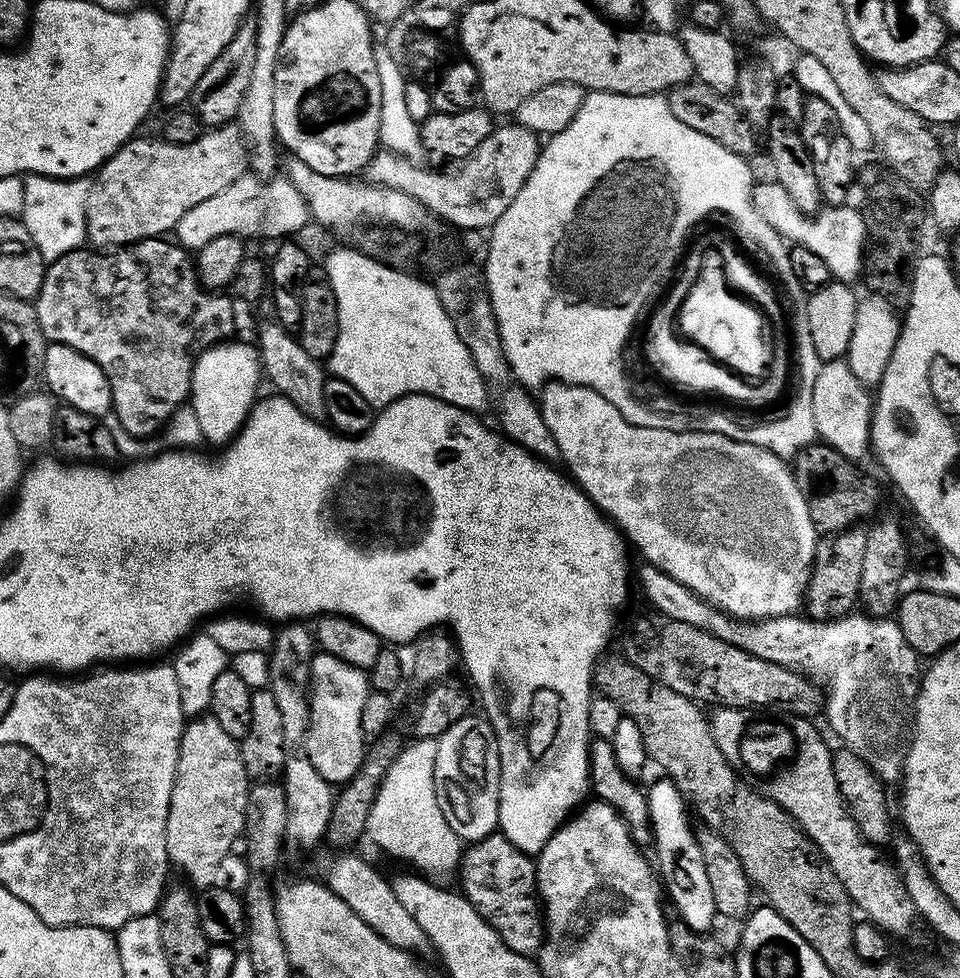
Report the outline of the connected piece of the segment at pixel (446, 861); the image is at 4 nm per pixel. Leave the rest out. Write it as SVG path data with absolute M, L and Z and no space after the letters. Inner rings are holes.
M420 738L415 741L417 744L410 743L400 753L400 756L390 766L389 772L385 775L384 781L382 781L380 789L377 791L376 800L373 803L373 808L370 810L369 820L367 824L366 836L370 838L378 847L384 852L389 852L392 856L397 856L400 860L410 860L425 877L428 878L440 878L436 876L446 876L451 871L452 873L457 869L462 855L462 841L460 836L453 828L448 825L446 818L442 814L442 806L438 806L438 794L436 793L436 787L434 786L434 758L436 757L436 740L432 738Z

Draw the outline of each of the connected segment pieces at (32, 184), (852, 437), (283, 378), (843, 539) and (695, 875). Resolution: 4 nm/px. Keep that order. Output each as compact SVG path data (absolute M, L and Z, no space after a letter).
M27 173L23 177L23 206L20 219L46 262L57 260L81 247L87 239L86 198L91 181L85 177L56 180L51 176Z
M847 359L826 360L821 363L814 381L813 404L816 434L823 443L853 462L860 462L864 455L869 455L874 396L854 376Z
M270 320L264 323L259 332L258 341L260 367L266 380L273 384L275 391L286 397L298 410L302 410L313 420L320 422L326 417L326 402L323 400L323 386L326 379L326 368L321 361L310 358L302 350L299 339L291 331L281 327L279 321Z
M860 526L850 527L844 532L824 534L817 539L816 553L812 559L812 577L808 579L806 593L806 612L811 619L836 620L847 616L857 607L866 540L867 531Z
M659 779L646 788L648 807L652 814L654 845L656 844L654 864L667 899L669 896L676 907L675 915L695 932L708 932L717 923L718 913L706 875L706 862L702 862L702 850L696 841L696 832L688 821L686 798L671 780Z

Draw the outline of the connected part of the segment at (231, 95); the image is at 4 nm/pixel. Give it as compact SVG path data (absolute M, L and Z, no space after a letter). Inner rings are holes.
M245 22L239 30L230 38L230 46L214 58L210 70L198 78L198 86L194 86L190 97L191 111L196 113L201 125L211 130L225 124L231 124L237 119L239 107L245 97L246 88L250 83L250 74L253 73L254 58L257 53L255 23Z

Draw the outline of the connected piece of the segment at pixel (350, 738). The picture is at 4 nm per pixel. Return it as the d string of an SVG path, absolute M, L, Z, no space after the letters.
M317 651L311 660L309 726L305 734L305 752L322 778L332 786L343 786L358 771L366 749L362 734L362 705L370 691L368 673L350 666L334 654Z

